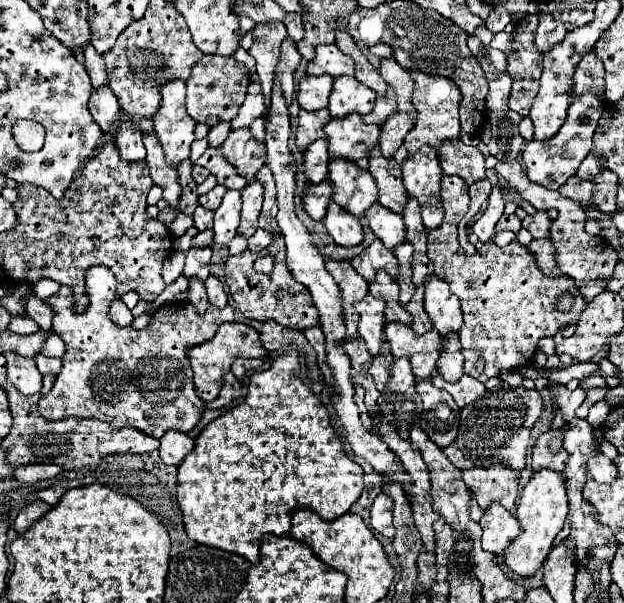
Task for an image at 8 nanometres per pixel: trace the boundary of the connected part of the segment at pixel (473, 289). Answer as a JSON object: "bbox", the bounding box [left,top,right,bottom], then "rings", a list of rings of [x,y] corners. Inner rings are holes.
{"bbox":[427,176,587,382],"rings":[[[443,176],[441,204],[445,208],[445,218],[441,226],[431,230],[427,236],[427,256],[433,260],[435,276],[445,280],[461,300],[463,326],[457,334],[463,346],[461,352],[465,356],[465,374],[477,378],[479,382],[487,382],[489,378],[499,376],[503,370],[531,366],[541,338],[555,336],[557,332],[561,332],[561,328],[565,328],[565,324],[577,324],[581,312],[571,310],[567,314],[561,314],[555,310],[557,294],[569,290],[571,294],[575,294],[575,304],[581,302],[581,308],[585,308],[587,304],[577,296],[573,278],[545,276],[541,268],[537,268],[535,256],[517,240],[503,248],[489,240],[477,250],[477,254],[465,254],[457,240],[457,226],[463,218],[463,206],[469,206],[467,188],[469,186],[463,178]],[[477,358],[485,360],[483,372],[475,370]]]}

